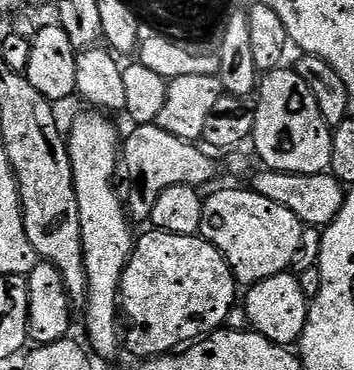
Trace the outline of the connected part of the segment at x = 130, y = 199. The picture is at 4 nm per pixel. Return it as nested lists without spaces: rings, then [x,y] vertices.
[[[143,123],[132,129],[134,131],[126,139],[124,136],[119,151],[119,179],[123,184],[123,202],[134,220],[148,220],[153,214],[155,201],[159,201],[167,189],[175,185],[201,189],[204,183],[216,177],[216,161],[208,155],[208,150],[200,151],[196,142],[175,137],[156,123]]]

